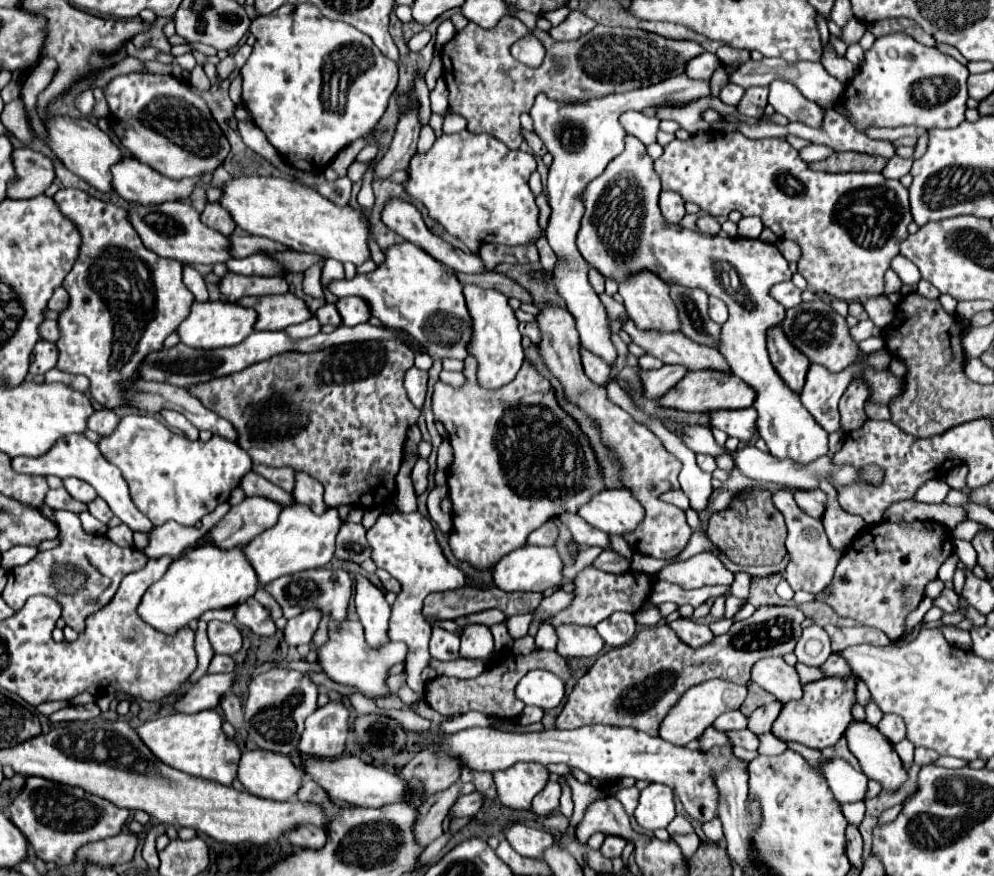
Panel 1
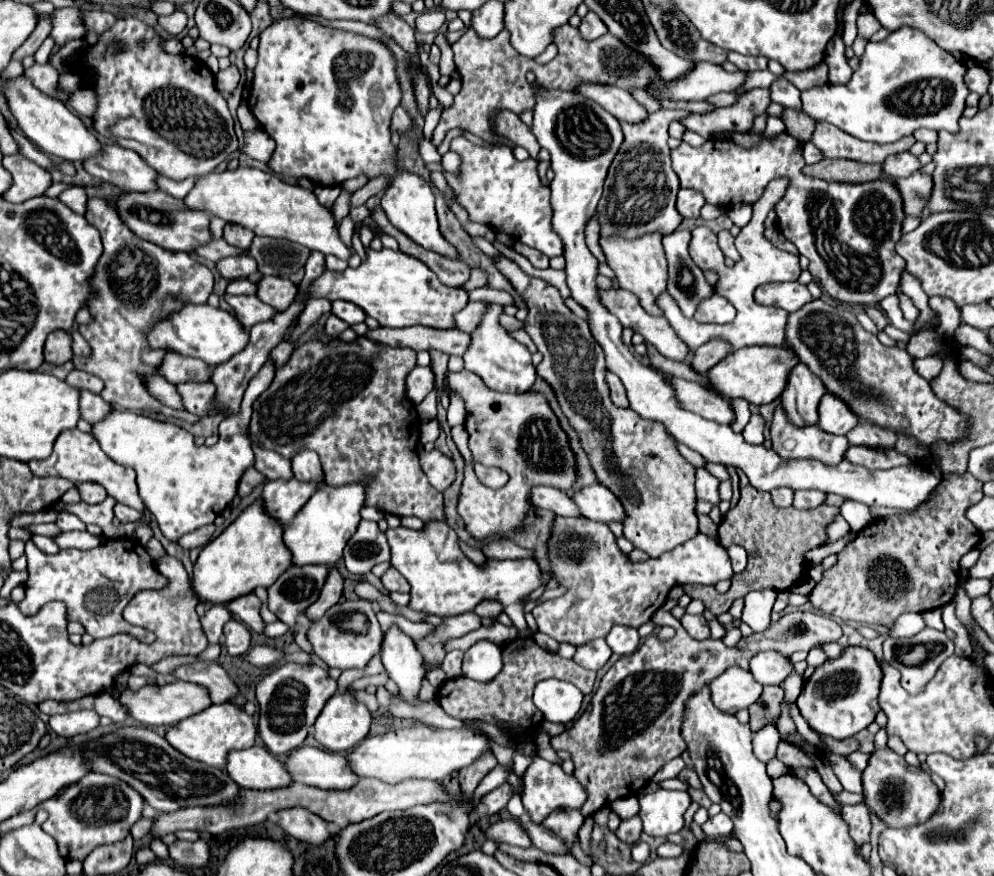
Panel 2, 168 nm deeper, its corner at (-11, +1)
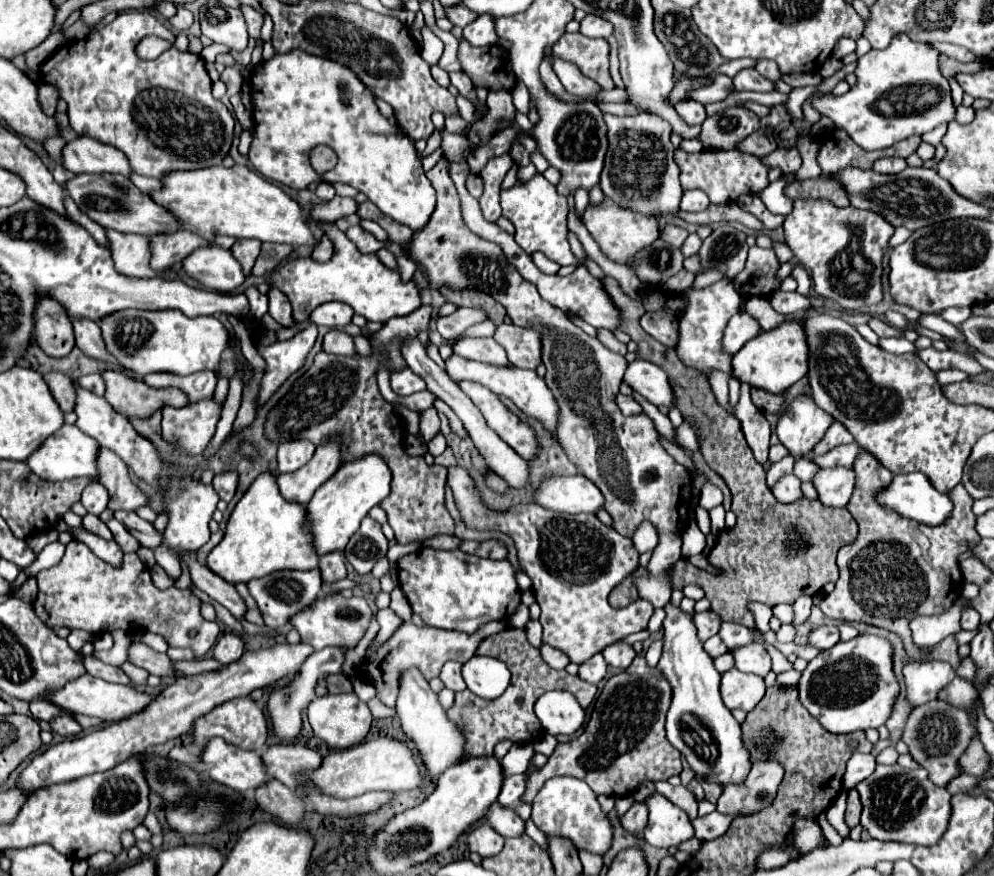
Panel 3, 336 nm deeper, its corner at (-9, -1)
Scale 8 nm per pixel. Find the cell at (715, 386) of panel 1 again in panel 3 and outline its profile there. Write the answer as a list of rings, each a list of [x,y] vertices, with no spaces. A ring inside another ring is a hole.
[[[782,322],[782,326],[758,334],[750,342],[746,342],[740,352],[734,354],[732,366],[732,374],[738,376],[740,382],[748,382],[750,386],[762,388],[772,394],[788,390],[794,382],[806,376],[808,370],[808,346],[806,334],[802,334],[802,322]]]

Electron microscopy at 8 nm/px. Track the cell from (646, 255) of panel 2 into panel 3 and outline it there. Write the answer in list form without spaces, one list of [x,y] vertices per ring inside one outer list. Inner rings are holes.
[[[604,198],[604,202],[598,206],[588,204],[588,208],[582,214],[582,222],[588,228],[588,232],[592,234],[592,238],[598,242],[602,252],[618,264],[626,264],[628,258],[636,254],[636,250],[652,244],[658,238],[658,220],[656,218],[648,218],[634,210],[626,210],[626,208],[618,206],[616,202],[610,202],[610,198]]]

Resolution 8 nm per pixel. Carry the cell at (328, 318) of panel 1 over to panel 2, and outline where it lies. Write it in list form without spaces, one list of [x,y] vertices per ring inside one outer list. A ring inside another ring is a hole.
[[[328,316],[328,320],[326,320],[326,332],[330,334],[330,336],[334,336],[334,334],[338,334],[338,332],[342,332],[342,330],[346,330],[348,328],[348,324],[344,324],[344,320],[340,320],[338,316]]]

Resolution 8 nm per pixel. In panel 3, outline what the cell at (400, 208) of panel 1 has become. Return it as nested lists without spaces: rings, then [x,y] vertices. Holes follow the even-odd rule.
[[[302,50],[276,54],[270,62],[262,62],[252,70],[250,94],[254,100],[254,140],[248,158],[262,176],[296,190],[308,188],[320,178],[310,164],[310,150],[318,144],[326,144],[338,154],[338,164],[330,172],[322,174],[326,182],[344,182],[354,186],[356,190],[364,192],[368,200],[382,210],[382,214],[410,226],[412,230],[426,226],[436,206],[436,192],[422,170],[414,142],[396,124],[390,124],[380,114],[378,106],[374,104],[374,96],[364,88],[350,68],[332,60],[316,58]]]

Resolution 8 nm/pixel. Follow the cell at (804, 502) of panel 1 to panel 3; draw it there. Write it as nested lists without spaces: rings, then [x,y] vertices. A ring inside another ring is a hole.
[[[784,474],[776,486],[772,488],[772,494],[780,500],[780,502],[794,502],[798,498],[802,498],[802,490],[800,490],[800,480],[794,474]]]

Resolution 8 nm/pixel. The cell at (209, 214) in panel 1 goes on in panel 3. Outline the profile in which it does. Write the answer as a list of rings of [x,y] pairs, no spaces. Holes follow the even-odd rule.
[[[242,238],[242,240],[238,240],[238,242],[232,246],[232,254],[234,254],[234,258],[240,262],[242,272],[244,272],[246,276],[250,276],[250,274],[252,274],[252,266],[254,266],[258,254],[260,254],[260,242],[258,242],[256,238],[250,238],[250,240]]]

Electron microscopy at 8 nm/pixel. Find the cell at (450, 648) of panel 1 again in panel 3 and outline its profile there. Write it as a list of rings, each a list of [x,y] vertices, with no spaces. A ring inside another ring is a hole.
[[[446,662],[442,666],[440,680],[444,682],[446,688],[450,688],[454,692],[466,690],[466,684],[464,684],[464,678],[462,678],[462,664],[460,662]]]

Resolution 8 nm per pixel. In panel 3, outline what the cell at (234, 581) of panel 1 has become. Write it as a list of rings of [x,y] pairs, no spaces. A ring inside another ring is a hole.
[[[272,472],[260,474],[230,514],[222,542],[208,554],[208,568],[230,584],[262,578],[278,570],[318,568],[320,556],[312,552],[310,530],[306,530],[306,506],[286,502]]]

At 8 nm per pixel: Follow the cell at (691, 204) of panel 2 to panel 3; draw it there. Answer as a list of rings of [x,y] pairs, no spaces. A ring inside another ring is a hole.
[[[686,190],[680,202],[680,208],[686,212],[700,212],[700,210],[706,210],[708,204],[710,200],[702,190]]]

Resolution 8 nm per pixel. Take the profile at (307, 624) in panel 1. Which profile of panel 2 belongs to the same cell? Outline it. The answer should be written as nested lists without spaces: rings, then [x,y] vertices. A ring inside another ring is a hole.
[[[332,568],[330,576],[328,576],[324,588],[322,588],[320,598],[312,606],[306,608],[306,614],[304,614],[306,620],[308,622],[310,620],[320,620],[320,616],[324,616],[324,612],[328,608],[332,608],[340,600],[340,596],[342,596],[342,576],[340,576],[340,572],[336,568]]]

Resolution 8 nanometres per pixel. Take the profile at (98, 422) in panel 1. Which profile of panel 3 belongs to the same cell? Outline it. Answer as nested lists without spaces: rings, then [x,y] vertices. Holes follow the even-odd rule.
[[[46,372],[44,380],[46,380],[54,400],[58,402],[60,410],[62,412],[72,412],[74,410],[74,398],[76,398],[72,382],[62,372]]]

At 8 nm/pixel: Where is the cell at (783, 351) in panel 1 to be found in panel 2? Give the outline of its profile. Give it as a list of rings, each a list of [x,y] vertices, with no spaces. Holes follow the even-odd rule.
[[[798,362],[788,374],[786,388],[782,392],[784,410],[788,412],[788,420],[796,426],[810,426],[818,422],[818,402],[824,394],[822,380],[808,372],[808,366]]]

